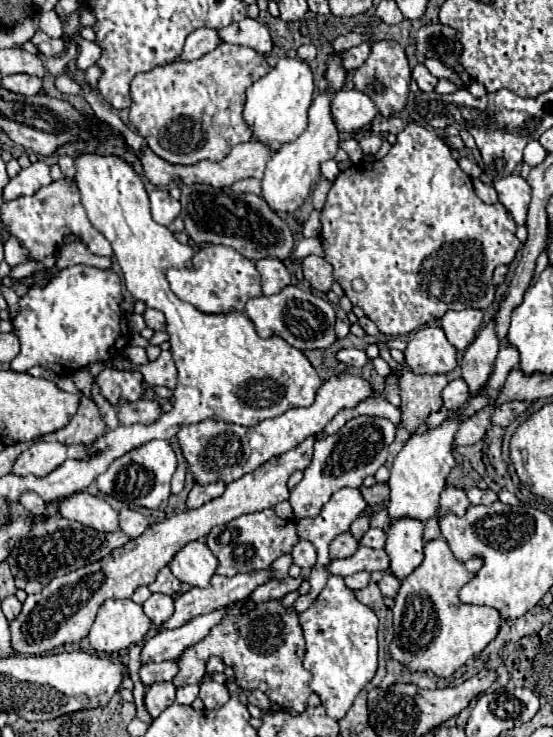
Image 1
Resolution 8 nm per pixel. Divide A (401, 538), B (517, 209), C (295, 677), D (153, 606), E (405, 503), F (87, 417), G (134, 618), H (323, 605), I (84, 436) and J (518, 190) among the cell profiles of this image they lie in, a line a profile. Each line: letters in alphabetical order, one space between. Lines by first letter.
A
B J
C
D
E
F I
G
H

